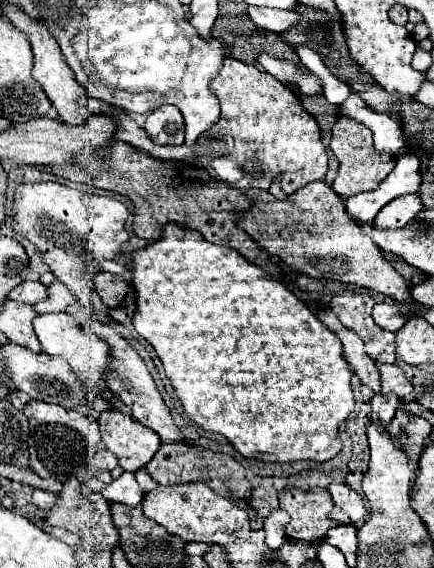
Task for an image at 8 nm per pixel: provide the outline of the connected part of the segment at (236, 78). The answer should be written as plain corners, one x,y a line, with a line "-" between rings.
236,58
224,60
210,90
220,100
222,114
220,120
198,138
198,152
202,156
200,164
214,180
222,180
240,190
268,190
272,180
280,176
286,194
294,194
308,182
324,180
328,156
320,142
320,128
292,90
272,80
268,72

